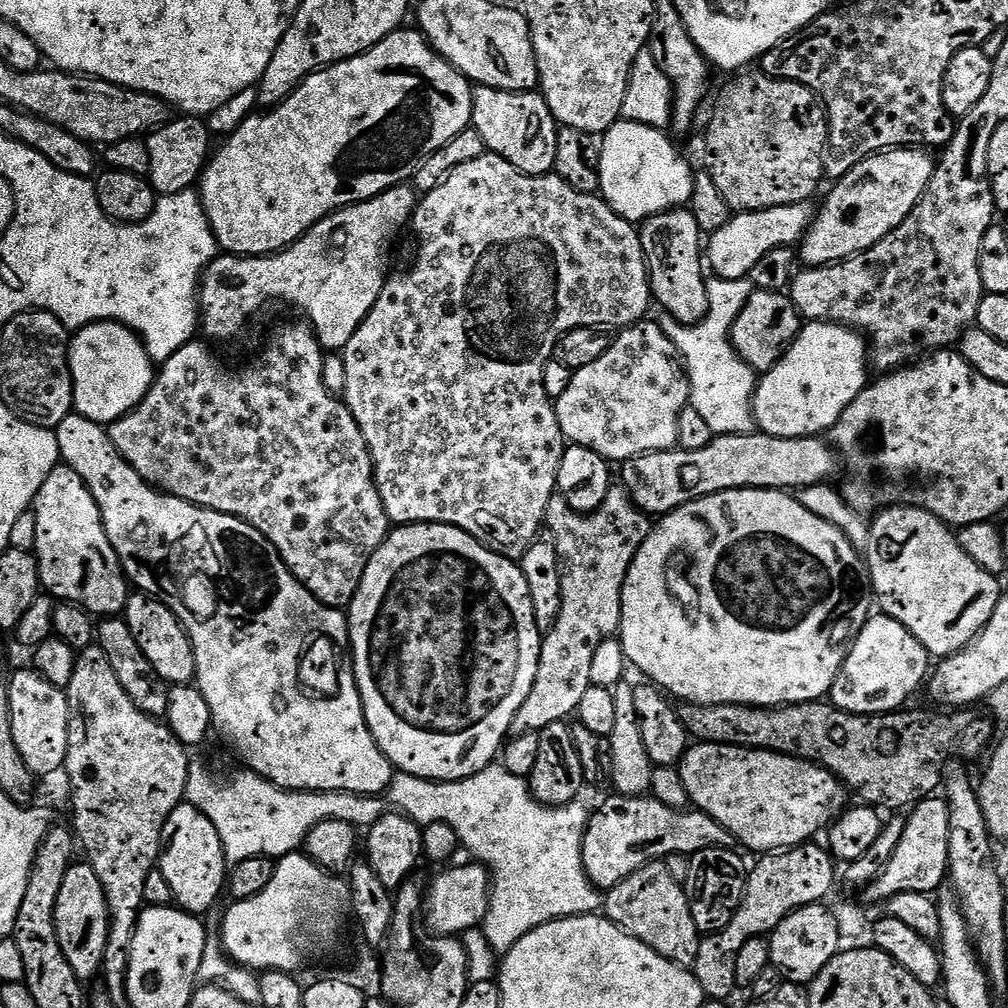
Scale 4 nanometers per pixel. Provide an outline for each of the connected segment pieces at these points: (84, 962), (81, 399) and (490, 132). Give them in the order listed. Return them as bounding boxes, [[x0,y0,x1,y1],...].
[[54,862,108,982],[68,322,154,426],[471,87,558,176]]

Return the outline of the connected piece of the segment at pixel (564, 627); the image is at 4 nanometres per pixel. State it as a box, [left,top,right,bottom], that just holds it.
[509,491,654,737]

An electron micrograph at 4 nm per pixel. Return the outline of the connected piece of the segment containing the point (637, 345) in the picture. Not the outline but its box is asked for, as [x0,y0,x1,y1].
[554,322,689,462]

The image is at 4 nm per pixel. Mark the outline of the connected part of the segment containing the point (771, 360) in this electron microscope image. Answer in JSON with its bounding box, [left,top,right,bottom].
[732,288,802,374]

